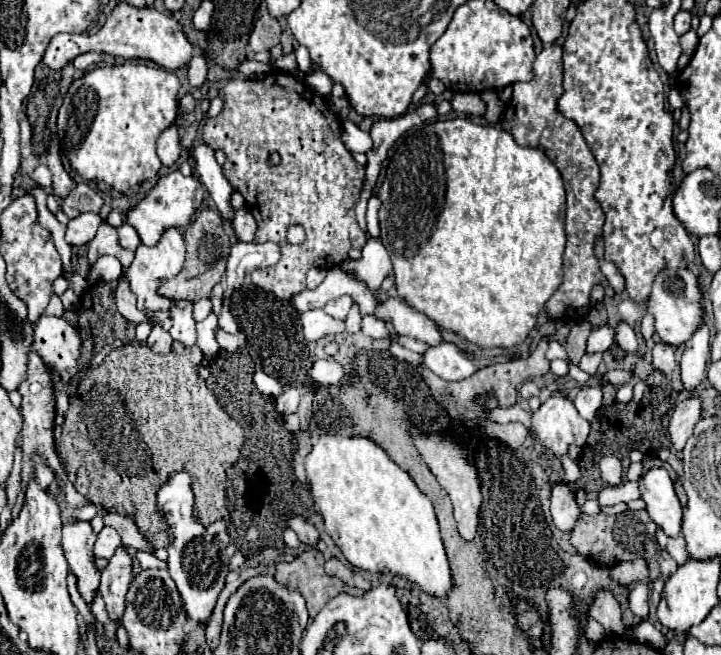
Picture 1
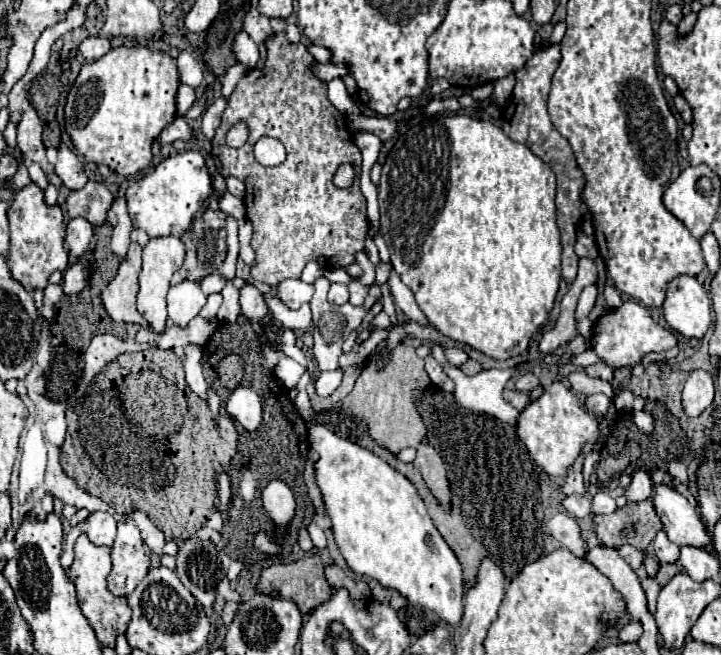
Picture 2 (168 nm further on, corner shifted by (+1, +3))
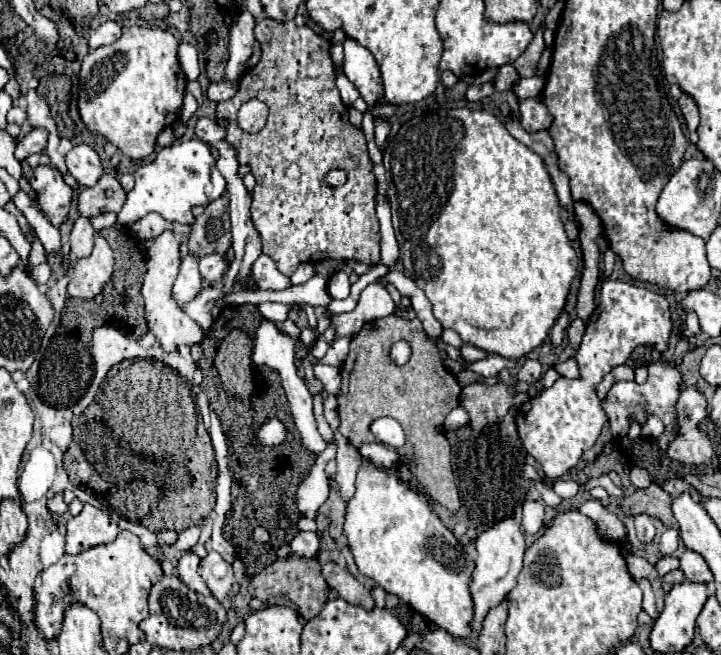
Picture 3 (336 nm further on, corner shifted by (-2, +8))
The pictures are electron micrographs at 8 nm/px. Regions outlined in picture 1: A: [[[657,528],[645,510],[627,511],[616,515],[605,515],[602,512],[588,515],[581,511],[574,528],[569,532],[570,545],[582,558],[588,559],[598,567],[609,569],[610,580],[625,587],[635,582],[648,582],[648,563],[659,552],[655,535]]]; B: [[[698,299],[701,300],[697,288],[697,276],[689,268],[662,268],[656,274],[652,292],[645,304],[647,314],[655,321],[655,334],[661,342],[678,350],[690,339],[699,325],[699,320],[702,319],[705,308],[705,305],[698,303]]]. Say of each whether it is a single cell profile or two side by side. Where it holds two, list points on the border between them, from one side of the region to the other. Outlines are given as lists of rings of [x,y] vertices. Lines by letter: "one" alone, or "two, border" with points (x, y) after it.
A: two, border (647, 564), (642, 558), (636, 558), (632, 561), (619, 562), (609, 570)
B: one

